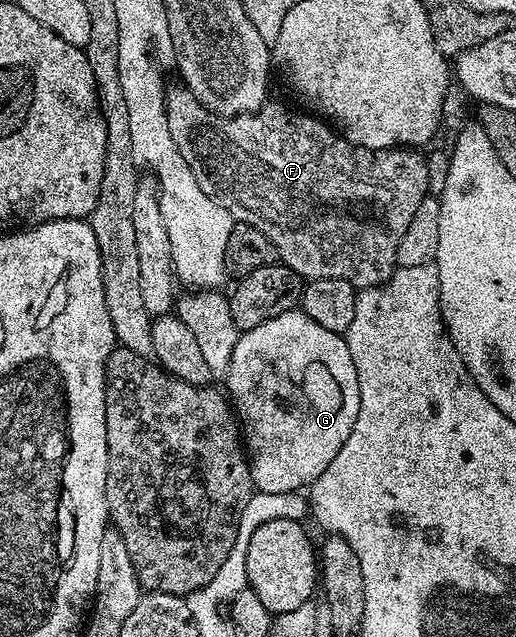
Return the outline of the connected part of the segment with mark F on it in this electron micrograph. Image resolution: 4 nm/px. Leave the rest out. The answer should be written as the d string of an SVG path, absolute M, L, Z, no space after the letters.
M185 84L171 85L166 91L166 119L168 130L176 140L178 150L188 160L188 168L192 168L192 176L196 176L196 184L204 188L209 198L216 198L218 203L227 210L235 223L243 222L249 226L260 228L272 244L276 244L276 252L281 265L292 268L303 278L335 278L348 280L359 291L389 282L398 266L398 245L404 240L404 232L408 232L408 224L412 224L412 216L416 216L416 208L420 208L420 200L428 196L428 168L425 157L414 148L391 148L388 150L372 150L367 146L356 146L349 139L335 132L325 121L311 113L301 114L298 110L289 110L282 102L267 101L266 105L252 114L237 114L235 118L224 118L222 115L204 108L196 96Z

